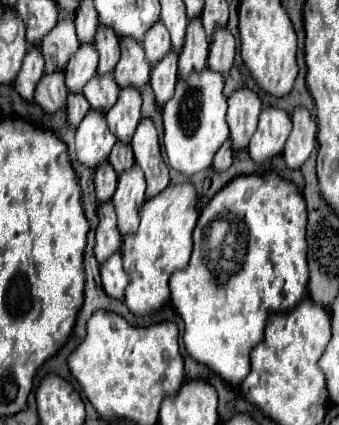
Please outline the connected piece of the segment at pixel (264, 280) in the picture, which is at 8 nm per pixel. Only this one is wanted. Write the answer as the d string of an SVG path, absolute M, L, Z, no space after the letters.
M275 171L239 175L231 179L201 211L193 233L191 265L169 279L171 301L185 323L185 347L197 361L209 365L221 379L239 385L249 373L249 351L263 341L265 319L277 311L293 309L307 293L307 209L299 189Z

